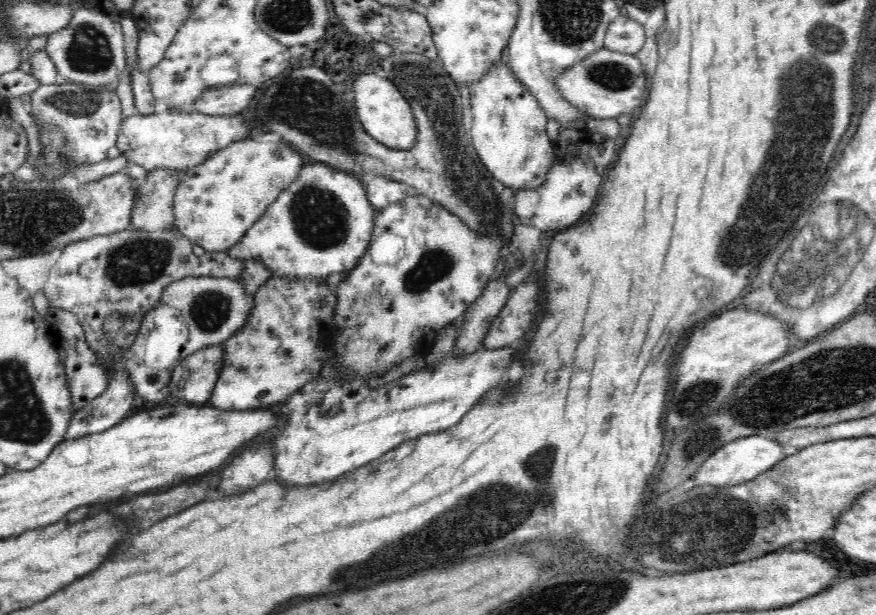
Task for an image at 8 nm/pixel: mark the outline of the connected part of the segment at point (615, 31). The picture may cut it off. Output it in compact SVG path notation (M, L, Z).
M620 16L612 22L605 34L603 48L634 55L644 47L646 28L628 16Z

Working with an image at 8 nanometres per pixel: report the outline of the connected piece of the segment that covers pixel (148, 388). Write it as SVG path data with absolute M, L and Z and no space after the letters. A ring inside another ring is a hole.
M186 277L169 284L159 302L154 310L145 312L142 316L139 333L123 356L123 367L129 372L129 380L137 393L144 400L158 402L158 405L171 400L168 384L173 368L186 356L208 346L214 348L222 345L241 330L254 308L254 296L246 293L238 278Z

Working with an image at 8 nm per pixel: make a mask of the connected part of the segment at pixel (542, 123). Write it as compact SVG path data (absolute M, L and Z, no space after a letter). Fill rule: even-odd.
M506 55L468 91L474 118L472 143L488 172L514 192L542 186L555 160L553 143L545 131L548 117L526 85L513 75Z

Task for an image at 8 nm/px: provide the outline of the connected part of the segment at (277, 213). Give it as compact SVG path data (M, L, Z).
M305 164L298 178L270 204L264 216L228 251L236 259L258 259L266 263L273 276L291 276L298 280L327 278L348 273L368 255L376 212L368 200L360 177L329 165Z

